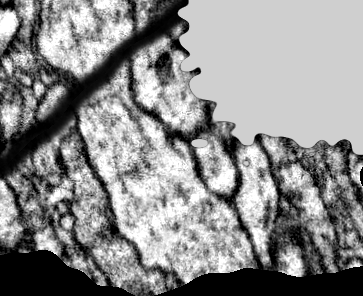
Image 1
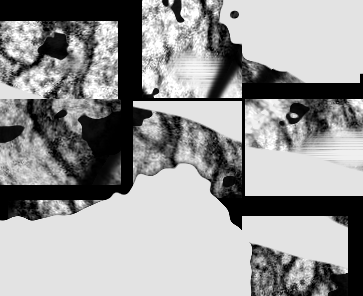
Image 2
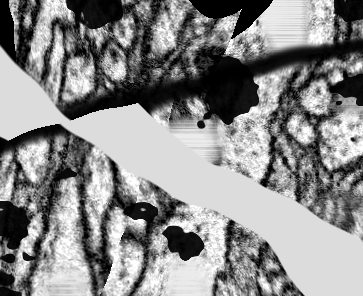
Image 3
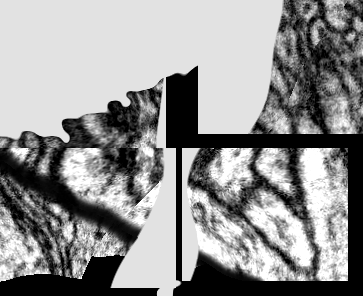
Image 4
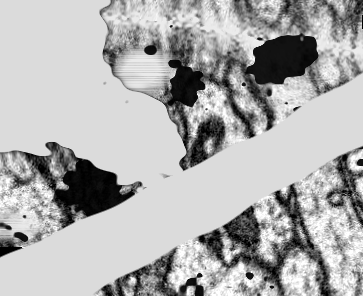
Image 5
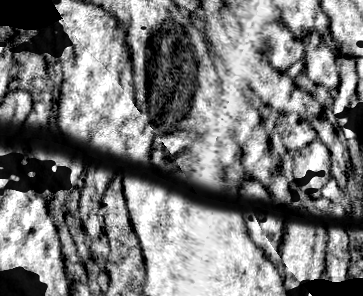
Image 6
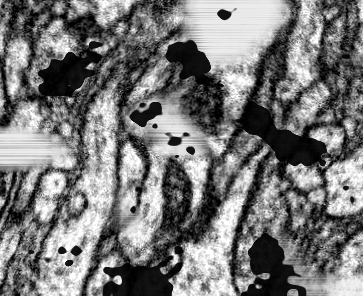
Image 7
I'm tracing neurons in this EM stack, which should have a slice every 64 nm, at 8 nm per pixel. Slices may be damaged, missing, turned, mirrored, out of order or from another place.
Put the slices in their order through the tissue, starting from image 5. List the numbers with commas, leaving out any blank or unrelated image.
5, 7, 4, 3, 6, 1, 2

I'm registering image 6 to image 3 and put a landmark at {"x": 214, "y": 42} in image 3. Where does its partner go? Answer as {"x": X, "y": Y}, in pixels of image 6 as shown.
{"x": 173, "y": 29}

